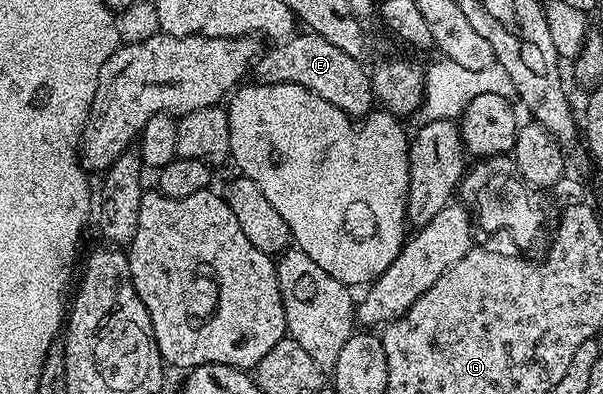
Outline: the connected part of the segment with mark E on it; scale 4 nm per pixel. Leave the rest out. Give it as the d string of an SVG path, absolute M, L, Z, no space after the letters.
M298 31L271 45L274 46L267 53L265 50L258 60L253 62L252 77L255 82L264 85L272 83L303 85L308 91L320 95L320 99L336 106L345 103L344 94L349 94L351 90L356 93L363 93L366 90L366 80L369 76L368 69L362 66L363 62L348 55L348 51L340 51L340 47L328 43L328 39L320 35Z

